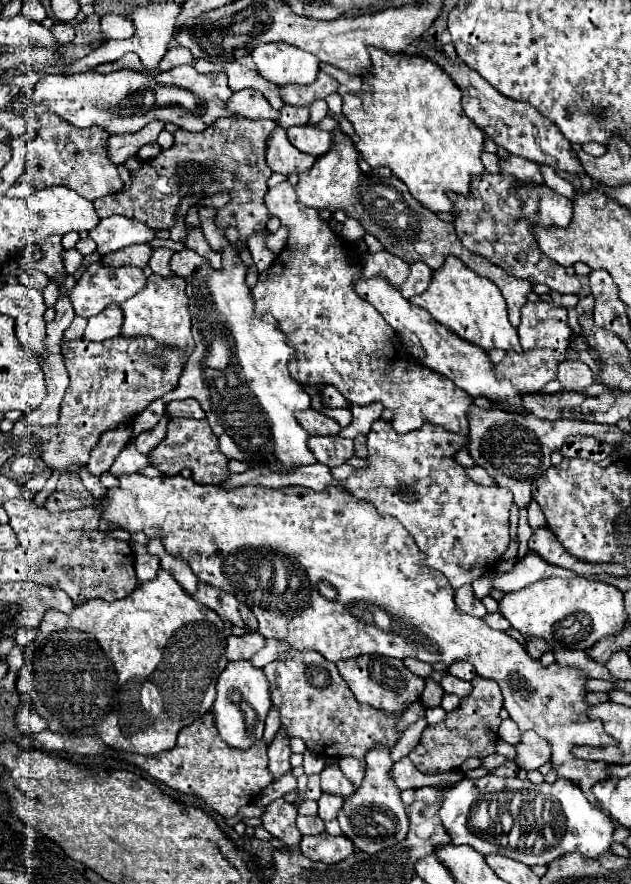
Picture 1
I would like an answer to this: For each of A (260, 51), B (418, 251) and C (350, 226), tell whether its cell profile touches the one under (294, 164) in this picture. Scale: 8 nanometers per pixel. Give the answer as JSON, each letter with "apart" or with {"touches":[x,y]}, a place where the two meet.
{"A":"apart","B":{"touches":[310,168]},"C":"apart"}

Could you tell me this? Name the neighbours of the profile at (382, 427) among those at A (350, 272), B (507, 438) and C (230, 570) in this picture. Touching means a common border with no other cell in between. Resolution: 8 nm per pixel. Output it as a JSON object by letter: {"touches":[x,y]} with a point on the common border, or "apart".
{"A":{"touches":[424,424]},"B":{"touches":[506,489]},"C":{"touches":[408,533]}}

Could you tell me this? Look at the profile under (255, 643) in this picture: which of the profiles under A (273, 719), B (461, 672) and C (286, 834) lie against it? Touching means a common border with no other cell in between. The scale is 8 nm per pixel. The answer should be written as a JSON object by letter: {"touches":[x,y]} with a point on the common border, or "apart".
{"A":"apart","B":"apart","C":"apart"}

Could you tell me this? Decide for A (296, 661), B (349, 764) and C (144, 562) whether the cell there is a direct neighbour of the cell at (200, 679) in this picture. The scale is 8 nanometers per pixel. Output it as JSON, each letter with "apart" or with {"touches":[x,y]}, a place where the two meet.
{"A":"apart","B":"apart","C":{"touches":[151,579]}}

